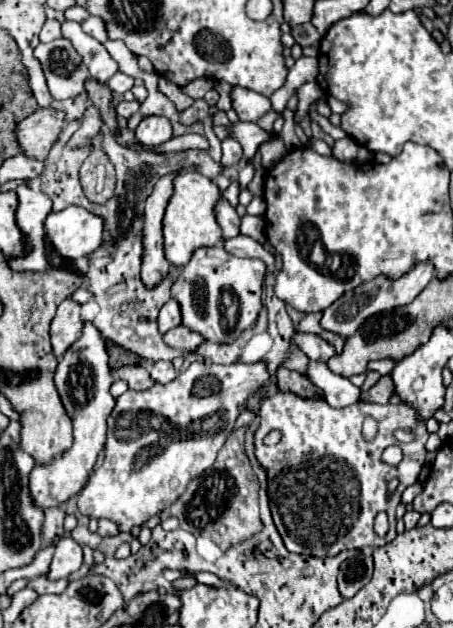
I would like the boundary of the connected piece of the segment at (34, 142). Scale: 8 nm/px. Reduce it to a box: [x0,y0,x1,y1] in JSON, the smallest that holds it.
[17,108,65,160]

